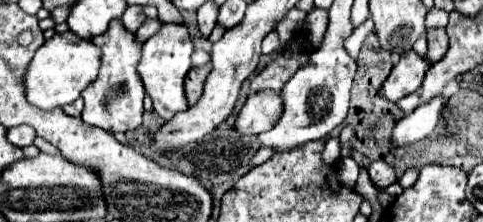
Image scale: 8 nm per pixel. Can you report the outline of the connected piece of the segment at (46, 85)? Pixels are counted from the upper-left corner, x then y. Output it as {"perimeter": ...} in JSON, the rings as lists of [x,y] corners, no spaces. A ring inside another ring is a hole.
{"perimeter":[[[67,31],[63,35],[55,33],[53,39],[45,41],[31,61],[25,73],[27,85],[27,99],[29,103],[41,109],[53,109],[67,103],[73,103],[81,91],[95,81],[99,75],[99,49],[91,43],[91,39],[75,37],[75,33]]]}

